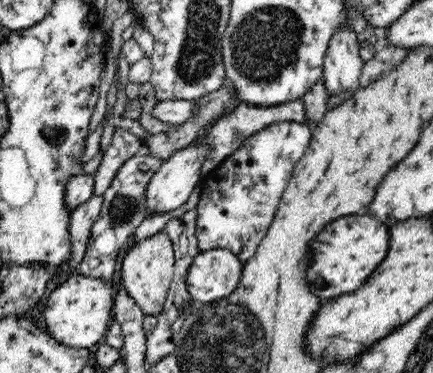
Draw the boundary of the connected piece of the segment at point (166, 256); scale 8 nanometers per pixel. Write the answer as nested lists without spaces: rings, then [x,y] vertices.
[[[165,232],[143,240],[137,245],[132,244],[131,248],[123,253],[116,279],[119,279],[126,294],[139,305],[143,316],[157,316],[163,312],[174,276],[174,263],[173,244]]]

